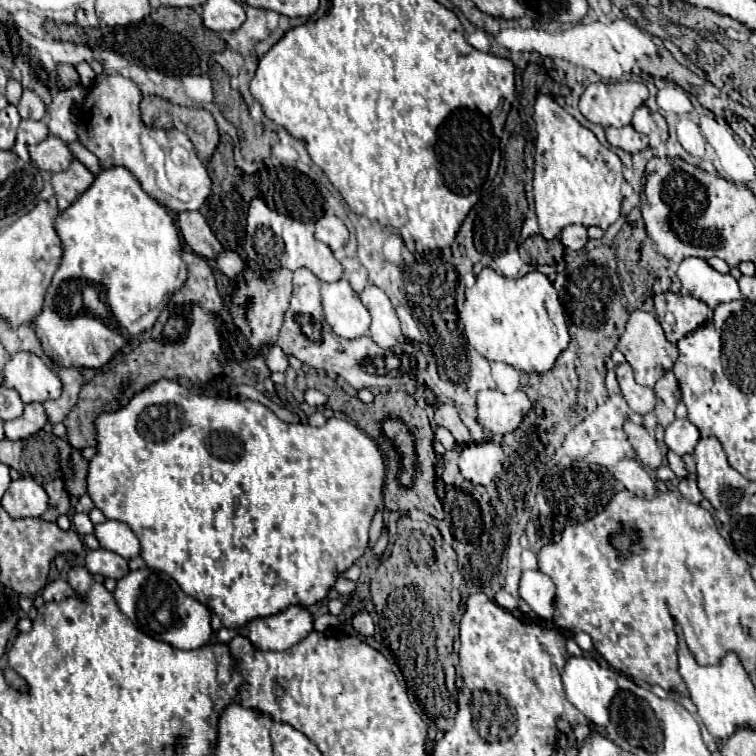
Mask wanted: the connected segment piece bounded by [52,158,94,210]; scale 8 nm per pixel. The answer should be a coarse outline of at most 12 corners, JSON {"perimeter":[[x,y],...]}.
{"perimeter":[[80,162],[52,174],[58,208],[68,208],[94,174]]}

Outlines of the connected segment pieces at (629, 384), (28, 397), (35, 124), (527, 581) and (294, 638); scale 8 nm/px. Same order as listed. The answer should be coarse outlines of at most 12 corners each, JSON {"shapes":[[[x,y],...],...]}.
{"shapes":[[[628,362],[616,368],[616,380],[628,406],[646,414],[656,406],[652,388],[640,386]],[[32,352],[4,364],[4,386],[22,402],[62,392],[60,378]],[[22,120],[26,144],[40,144],[48,136],[42,120]],[[522,572],[522,600],[544,620],[554,614],[554,582]],[[288,606],[248,628],[222,628],[228,644],[244,634],[260,650],[288,650],[312,630],[304,606]]]}

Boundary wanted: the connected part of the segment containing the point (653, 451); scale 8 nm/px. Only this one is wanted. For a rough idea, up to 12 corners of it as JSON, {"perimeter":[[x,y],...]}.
{"perimeter":[[626,420],[624,432],[642,466],[658,470],[662,452],[656,438]]}

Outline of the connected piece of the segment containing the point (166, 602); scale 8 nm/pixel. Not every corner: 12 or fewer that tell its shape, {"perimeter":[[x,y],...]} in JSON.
{"perimeter":[[150,568],[118,580],[118,608],[140,632],[196,650],[208,608]]}

